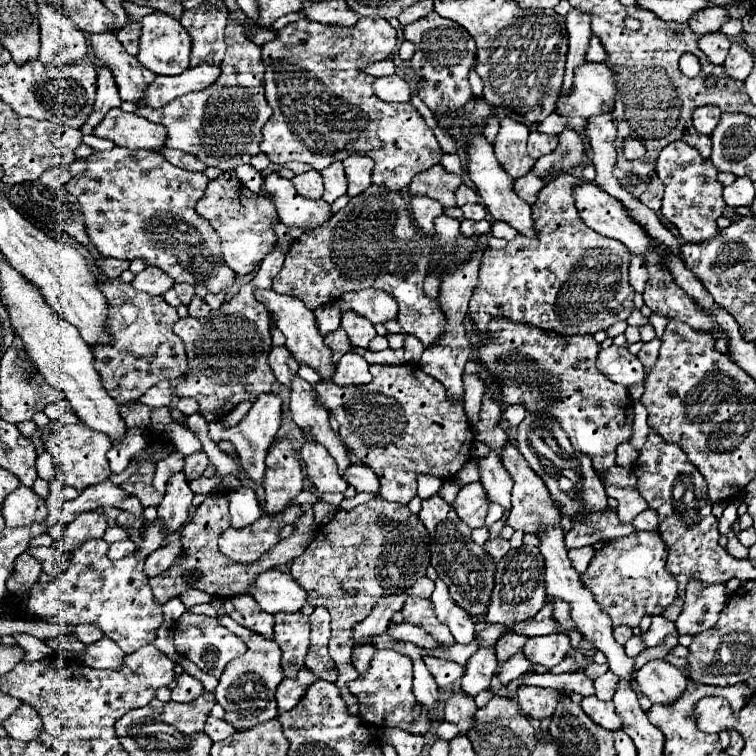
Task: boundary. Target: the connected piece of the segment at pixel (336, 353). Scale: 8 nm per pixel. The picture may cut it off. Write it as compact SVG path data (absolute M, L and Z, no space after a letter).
M336 329L336 331L328 333L328 335L324 337L324 341L326 341L326 345L332 347L332 359L334 359L334 363L340 361L340 357L342 357L344 353L348 353L348 351L354 349L352 343L348 341L348 335L344 333L344 329Z

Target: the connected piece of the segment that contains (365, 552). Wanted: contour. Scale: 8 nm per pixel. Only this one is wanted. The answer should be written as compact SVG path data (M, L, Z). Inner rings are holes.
M374 497L368 503L358 505L354 511L338 509L334 519L318 529L308 549L290 565L290 575L308 593L308 603L314 607L326 607L332 615L328 651L340 671L336 687L340 687L348 709L354 715L358 715L356 697L352 697L346 687L350 679L358 677L358 671L350 661L352 625L368 617L378 599L400 595L414 585L416 579L424 577L428 563L430 537L418 515L414 515L406 505Z

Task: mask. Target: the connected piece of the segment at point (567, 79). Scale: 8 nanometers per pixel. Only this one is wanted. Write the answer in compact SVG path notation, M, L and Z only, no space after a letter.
M572 7L566 17L566 31L568 31L568 61L566 61L566 75L564 75L564 93L568 93L572 89L572 71L584 63L584 55L588 49L588 41L590 41L590 13L584 13L576 7Z

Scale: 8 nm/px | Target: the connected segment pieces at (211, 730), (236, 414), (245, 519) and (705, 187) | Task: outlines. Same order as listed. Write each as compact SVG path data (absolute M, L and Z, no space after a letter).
M208 717L206 725L204 725L204 731L206 731L206 735L208 735L212 741L224 741L224 739L230 737L236 729L234 729L232 725L228 725L224 719Z
M250 401L240 403L240 405L238 405L238 407L236 407L236 409L230 413L230 417L226 417L226 419L224 419L224 423L222 423L222 425L230 429L230 425L240 423L240 421L242 421L242 419L248 415L248 409L250 409L250 407L252 407L252 403L250 403Z
M238 487L236 491L230 491L228 501L230 501L232 527L246 527L262 515L256 493L250 487Z
M674 141L662 149L656 161L656 173L666 187L660 211L672 225L676 225L682 239L694 243L716 237L720 233L716 219L722 215L726 203L722 199L724 187L716 179L718 169L712 165L712 161L704 159L694 147L686 145L684 141Z

